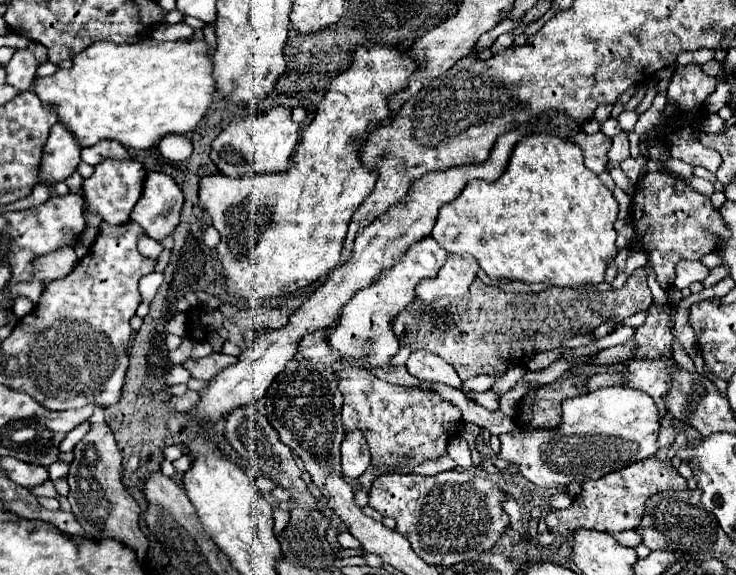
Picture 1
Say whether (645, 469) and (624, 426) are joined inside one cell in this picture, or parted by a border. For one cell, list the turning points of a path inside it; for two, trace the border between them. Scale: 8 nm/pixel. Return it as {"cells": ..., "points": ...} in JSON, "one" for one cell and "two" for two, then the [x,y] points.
{"cells":"two","points":[[605,476],[621,470],[630,464],[645,460],[658,451],[657,437],[661,424],[660,420]]}

